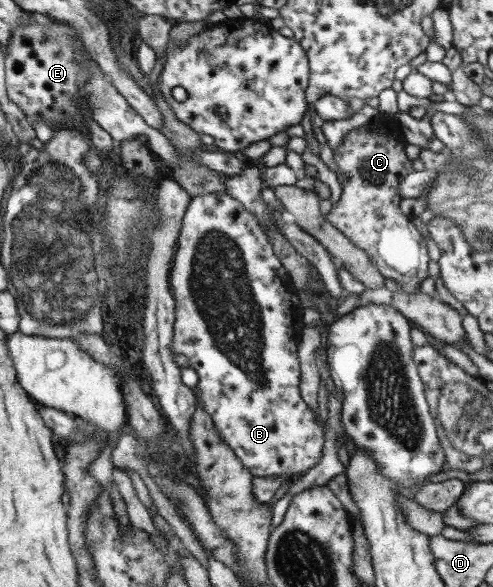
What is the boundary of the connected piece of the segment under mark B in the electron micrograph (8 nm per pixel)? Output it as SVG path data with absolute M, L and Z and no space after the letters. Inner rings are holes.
M218 191L215 193L201 194L195 197L191 197L190 204L186 209L185 215L182 219L182 224L180 227L180 235L178 235L178 242L176 243L175 248L175 256L173 257L173 263L171 266L170 274L169 274L169 285L172 290L174 301L176 301L176 321L174 326L174 335L172 335L172 344L170 344L170 349L172 349L172 355L176 356L179 354L184 354L184 356L188 357L189 364L186 367L193 368L198 374L198 382L197 388L199 391L196 394L196 399L198 399L197 404L202 405L208 413L210 413L210 417L212 417L212 421L214 421L214 425L216 425L216 429L220 431L220 437L224 439L234 449L234 453L236 453L236 457L240 459L242 465L252 473L255 477L276 477L276 475L284 475L289 479L294 479L295 477L301 476L302 474L308 472L310 468L314 467L314 465L318 464L320 461L320 457L322 457L322 447L324 447L324 441L326 441L325 429L321 424L318 424L318 420L316 420L316 412L310 409L304 400L302 400L299 390L300 385L300 360L298 356L298 341L302 338L303 330L304 330L304 307L301 303L300 292L293 286L293 281L289 276L289 273L286 271L286 268L282 265L280 258L272 249L272 243L268 241L268 235L261 224L258 222L258 218L256 215L251 213L248 209L244 208L244 205L232 196L228 195L226 191Z

